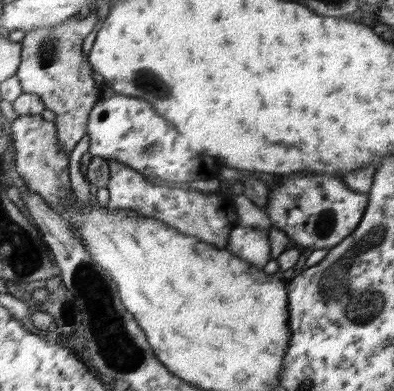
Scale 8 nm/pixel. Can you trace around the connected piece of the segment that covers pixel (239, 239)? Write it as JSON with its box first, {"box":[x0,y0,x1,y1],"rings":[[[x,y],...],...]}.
{"box":[225,226,270,269],"rings":[[[235,226],[227,240],[225,249],[239,259],[263,269],[270,259],[269,230],[256,227]]]}

